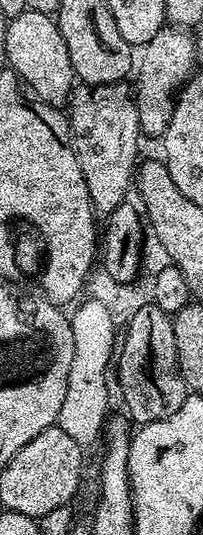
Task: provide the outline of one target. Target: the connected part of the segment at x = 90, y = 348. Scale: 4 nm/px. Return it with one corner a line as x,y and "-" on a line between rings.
88,301
85,305
79,305
77,304
70,313
76,358
70,367
66,399
62,403
58,428
66,431
66,435
80,442
81,446
88,447
88,444
99,433
101,436
106,425
106,418
109,416
107,369
108,364
110,364
110,369
114,361
114,350
118,345
118,329
116,333
112,313
106,306
99,305
96,301

